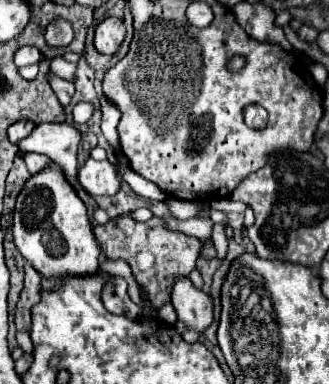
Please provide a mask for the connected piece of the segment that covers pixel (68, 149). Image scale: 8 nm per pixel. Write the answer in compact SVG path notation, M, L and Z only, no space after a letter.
M68 122L62 124L42 124L32 130L28 138L24 138L18 148L24 152L36 152L36 154L46 154L48 158L58 164L66 176L66 180L74 186L76 194L80 200L88 206L90 218L94 220L94 210L98 208L96 200L86 194L86 190L78 182L78 168L76 168L76 150L82 140L82 132L78 132L74 126Z

